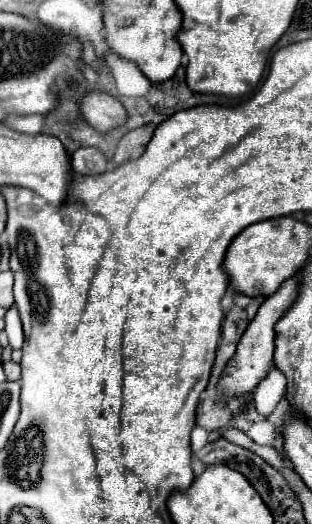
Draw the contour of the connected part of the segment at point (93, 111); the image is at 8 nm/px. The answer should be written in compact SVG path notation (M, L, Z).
M89 92L83 100L81 100L81 112L83 118L95 126L101 132L109 132L115 126L121 126L125 122L125 108L121 106L119 100L111 98L109 94L101 94L101 92Z

